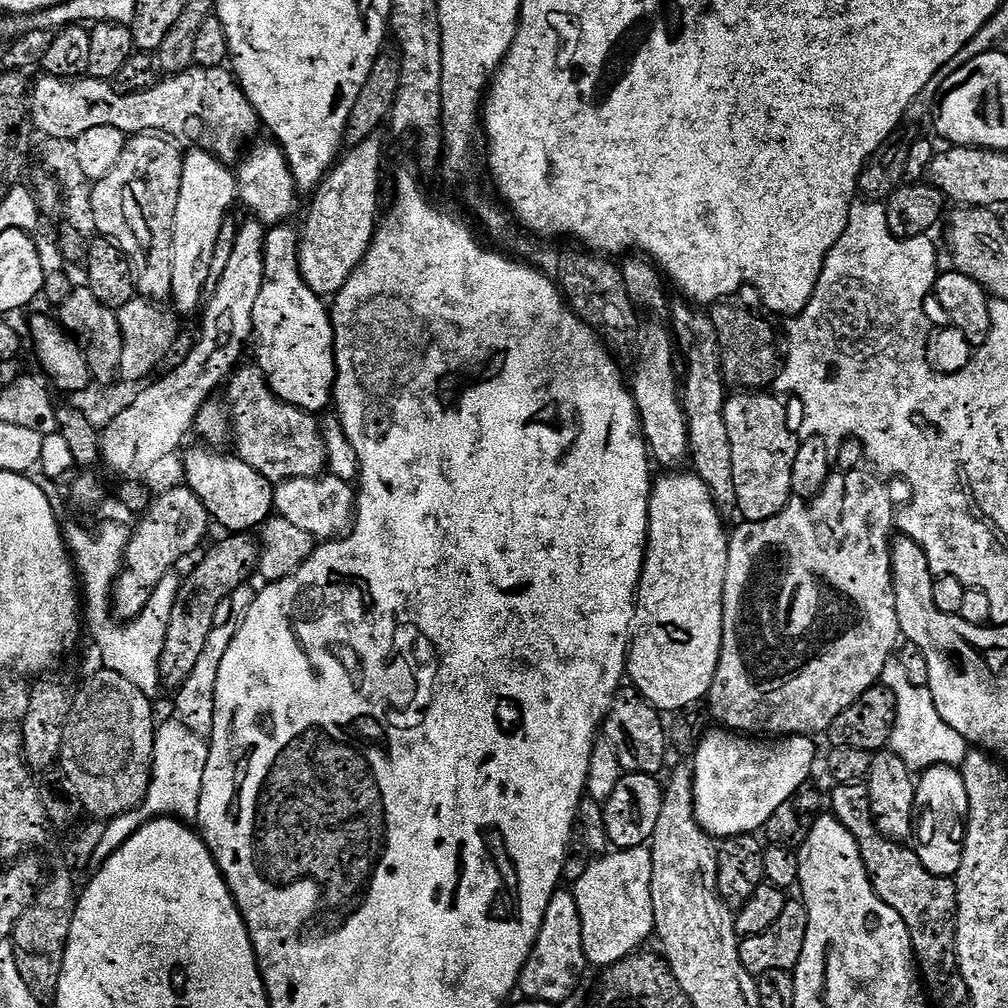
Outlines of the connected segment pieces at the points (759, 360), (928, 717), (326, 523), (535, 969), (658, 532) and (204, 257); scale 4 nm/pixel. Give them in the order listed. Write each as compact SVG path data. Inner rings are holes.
M717 302L710 308L710 319L720 339L724 383L732 390L771 389L782 367L782 352L776 349L776 332L762 317L732 303L736 302Z
M893 658L886 662L882 683L896 699L896 728L892 732L890 750L898 754L898 758L902 758L913 773L919 774L939 764L959 766L964 763L970 751L968 741L958 734L958 730L950 730L950 726L942 722L942 714L938 714L928 689L914 686L914 682L906 678L900 659Z
M331 474L281 480L275 485L275 511L286 518L290 526L299 526L315 536L317 541L327 542L345 535L351 529L356 514L356 494L357 489L353 485Z
M558 890L548 900L546 914L540 917L540 933L538 938L532 942L532 953L524 961L524 968L518 974L518 992L528 1000L539 1000L541 1005L560 1004L572 996L572 991L580 984L584 976L584 968L589 967L588 960L584 956L582 946L582 918L578 910L575 891Z
M668 470L664 477L657 479L652 485L652 497L648 503L648 546L644 550L644 569L640 575L640 586L636 589L636 619L632 642L628 649L627 679L645 700L664 714L675 714L681 708L701 703L707 697L710 686L714 682L714 674L718 670L718 658L722 650L722 630L724 629L724 587L726 586L726 562L728 561L729 529L724 529L725 517L716 507L714 498L702 482L691 470Z
M192 150L189 153L184 156L184 165L182 166L182 186L178 194L178 210L174 218L174 242L172 243L174 274L172 275L170 300L175 311L180 314L192 312L196 307L197 311L201 307L206 296L204 288L209 287L210 262L214 262L214 246L218 246L218 236L224 221L229 219L231 212L228 211L231 210L232 203L235 205L238 200L238 176L229 165L214 158L209 152Z

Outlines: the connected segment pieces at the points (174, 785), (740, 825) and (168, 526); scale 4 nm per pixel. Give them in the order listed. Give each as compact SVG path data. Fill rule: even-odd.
M171 719L161 721L156 729L151 782L145 800L136 809L118 815L107 823L103 839L91 856L91 869L102 867L141 826L151 820L173 818L188 824L197 821L202 779L205 777L206 762L209 761L209 743L203 737L194 734L180 719Z
M731 730L709 731L696 747L696 761L690 764L698 822L713 838L759 833L770 814L809 783L808 775L816 760L816 742L810 736L753 738Z
M187 486L166 489L157 500L155 497L149 503L139 520L140 525L128 537L123 568L112 591L115 615L124 622L142 614L155 587L176 568L175 564L183 556L190 555L207 538L210 525L206 506L198 494Z

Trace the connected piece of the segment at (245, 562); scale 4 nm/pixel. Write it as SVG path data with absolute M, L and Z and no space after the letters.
M228 534L224 538L197 562L196 569L188 577L183 577L162 648L160 683L165 689L178 690L186 678L190 678L202 649L206 647L206 638L210 638L214 628L218 602L231 600L238 586L249 583L253 579L251 576L257 575L260 566L259 543L248 534Z

